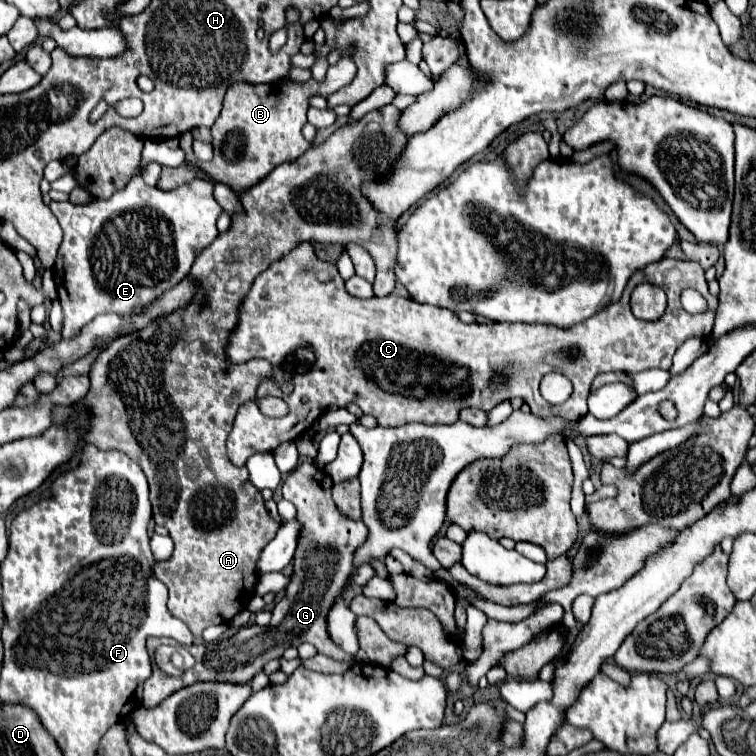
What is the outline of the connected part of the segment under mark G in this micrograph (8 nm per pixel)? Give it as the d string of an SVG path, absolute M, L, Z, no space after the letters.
M305 461L297 469L293 469L283 483L283 497L289 499L297 507L297 519L303 523L301 539L295 551L295 569L291 575L291 583L287 585L283 597L273 607L273 617L267 627L247 625L241 627L233 637L225 641L215 641L209 645L199 643L191 645L191 653L195 657L193 669L187 669L181 677L169 677L155 663L155 649L161 645L157 637L147 639L147 651L151 657L153 673L145 681L143 689L143 707L155 707L171 693L189 687L199 681L215 681L215 683L247 683L251 681L261 667L277 657L283 657L283 651L289 647L301 645L303 641L313 643L319 653L349 663L353 655L343 651L327 631L327 613L333 607L337 595L349 581L351 575L351 559L355 549L359 549L367 539L367 525L363 521L351 521L339 515L333 499L331 499L331 479L313 463Z

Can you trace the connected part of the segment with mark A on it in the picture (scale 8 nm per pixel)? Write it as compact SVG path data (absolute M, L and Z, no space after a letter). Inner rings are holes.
M387 105L381 107L381 109L375 109L375 111L369 111L367 115L363 115L359 121L355 123L345 123L341 127L337 127L321 145L313 145L309 151L305 151L299 159L295 159L293 163L283 163L279 167L275 167L271 171L271 175L267 175L263 181L259 181L255 187L251 187L247 193L241 195L241 201L243 201L243 207L245 207L245 215L237 215L233 217L231 221L231 227L227 233L219 235L209 247L205 247L205 251L201 251L201 255L197 255L191 271L189 271L189 279L193 279L199 289L197 293L193 295L193 299L189 301L189 305L185 307L179 307L167 315L161 315L161 319L155 319L153 323L149 323L145 329L141 331L135 331L133 335L125 335L121 339L115 339L99 357L97 357L97 363L93 363L93 369L95 369L95 381L91 383L91 389L89 393L85 395L85 399L81 399L79 403L75 405L67 405L67 407L53 407L51 411L51 417L53 417L53 425L61 427L65 425L67 421L73 421L75 417L81 417L85 415L87 421L89 421L89 429L83 433L83 441L85 443L91 443L103 451L107 449L117 449L117 451L123 451L127 453L133 461L137 461L143 469L143 473L147 475L149 479L149 487L151 487L151 505L153 505L153 519L157 525L163 525L165 529L169 529L169 535L175 543L175 549L173 549L173 555L167 559L167 561L159 561L155 563L153 567L153 573L159 581L163 581L169 589L169 611L171 615L179 617L195 637L201 637L201 633L209 627L209 625L221 625L221 623L227 623L231 621L239 611L243 611L247 607L247 603L251 601L251 597L255 595L255 585L257 585L257 579L259 579L259 573L257 573L257 561L259 561L259 555L263 551L263 547L273 539L273 535L277 533L279 529L279 523L273 521L265 509L265 503L263 503L263 497L261 497L261 491L249 481L249 471L247 467L235 467L229 457L227 457L227 451L225 451L225 441L227 441L227 435L231 433L231 427L233 427L233 419L235 419L235 413L239 409L241 403L245 401L251 401L255 399L255 389L257 389L257 383L261 381L261 377L267 377L269 371L271 371L271 365L269 361L258 358L258 364L246 364L237 365L237 367L231 367L225 359L225 339L233 327L233 323L237 323L237 303L241 303L241 297L245 295L245 291L249 291L253 279L263 271L265 265L269 265L271 261L279 259L281 255L285 255L289 249L293 249L299 241L319 241L323 245L327 243L339 243L339 245L345 245L349 241L361 245L365 251L369 251L369 255L373 257L375 265L377 265L377 277L375 277L375 283L373 283L373 289L375 289L375 295L377 297L385 297L389 295L393 289L395 289L395 265L397 265L397 219L389 219L385 213L381 213L363 193L361 193L361 187L365 183L371 183L371 181L381 181L385 175L389 175L393 171L393 161L397 161L401 157L401 153L405 151L405 145L409 141L409 135L405 135L401 129L399 129L399 117L401 117L401 111L395 107L395 105L389 105L389 111L387 111ZM163 391L167 395L167 403L175 409L175 411L163 411Z

